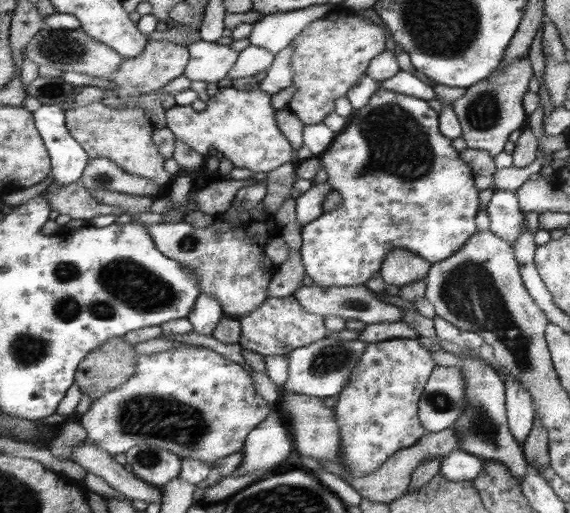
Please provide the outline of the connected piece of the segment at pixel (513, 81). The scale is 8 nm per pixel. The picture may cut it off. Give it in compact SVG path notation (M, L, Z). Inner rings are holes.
M527 55L524 59L504 67L502 72L494 73L487 80L465 89L466 94L451 103L462 128L461 137L468 148L487 150L495 159L499 153L504 152L510 133L524 128L529 115L524 108L523 97L528 93L532 71Z

